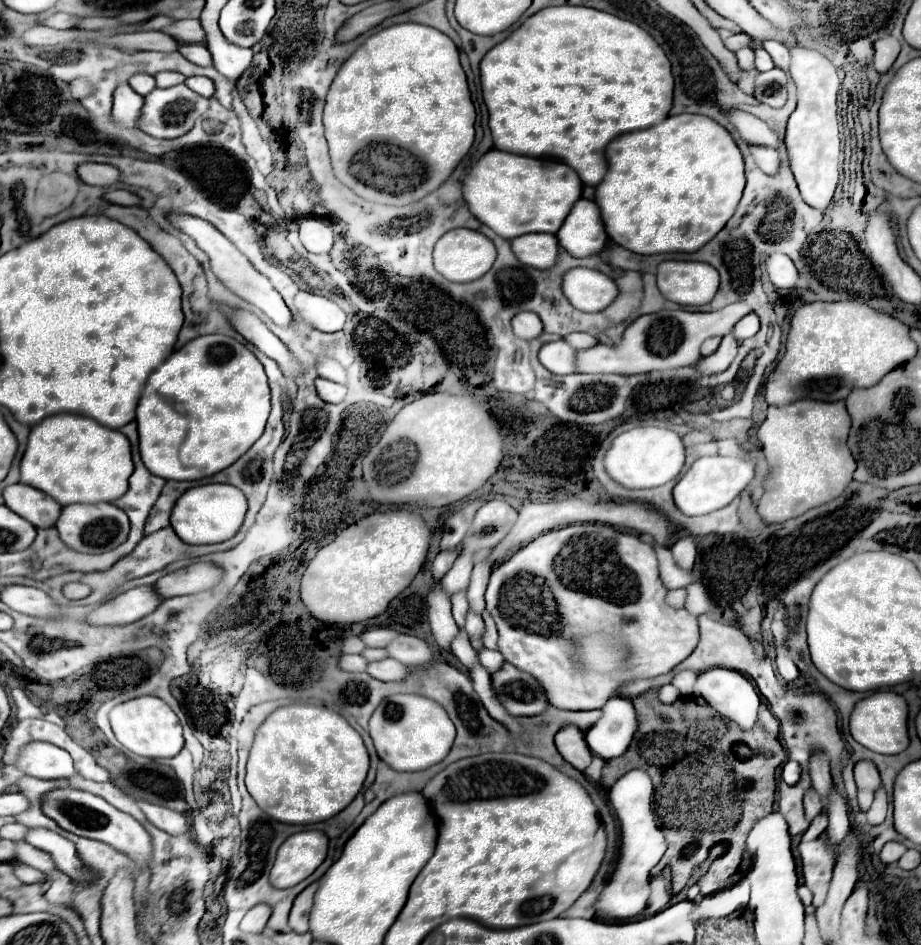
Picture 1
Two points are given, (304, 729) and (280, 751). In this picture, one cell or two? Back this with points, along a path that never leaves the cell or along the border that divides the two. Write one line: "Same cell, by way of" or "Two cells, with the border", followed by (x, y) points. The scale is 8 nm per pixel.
Same cell, by way of (300, 730)

